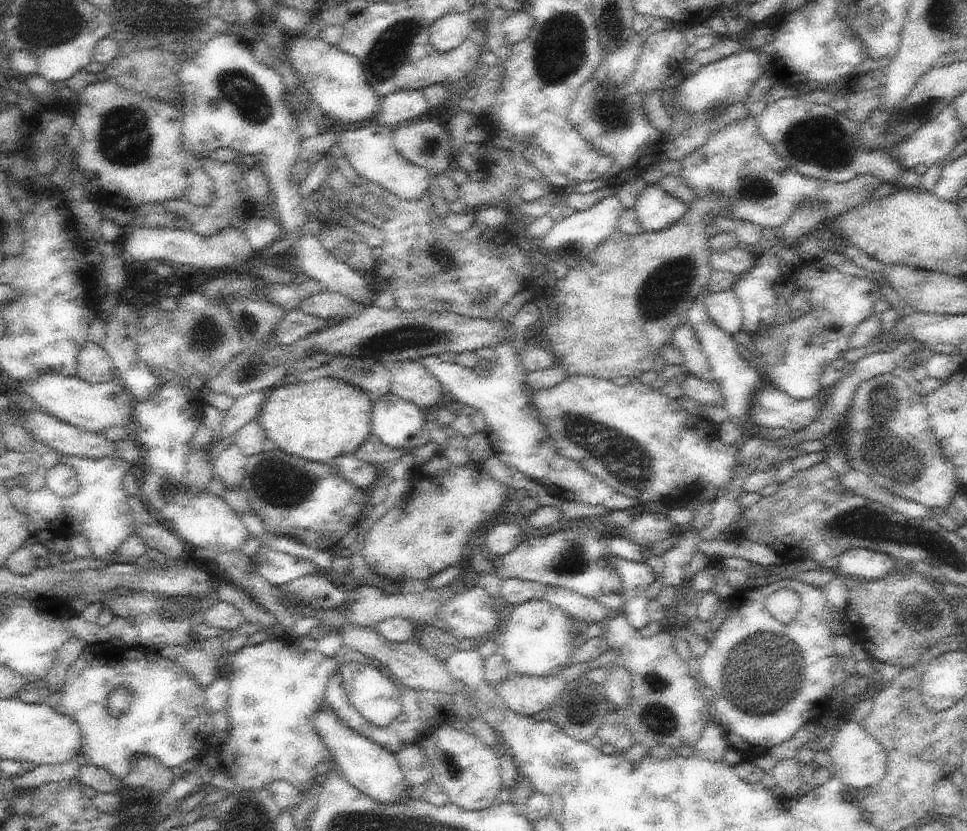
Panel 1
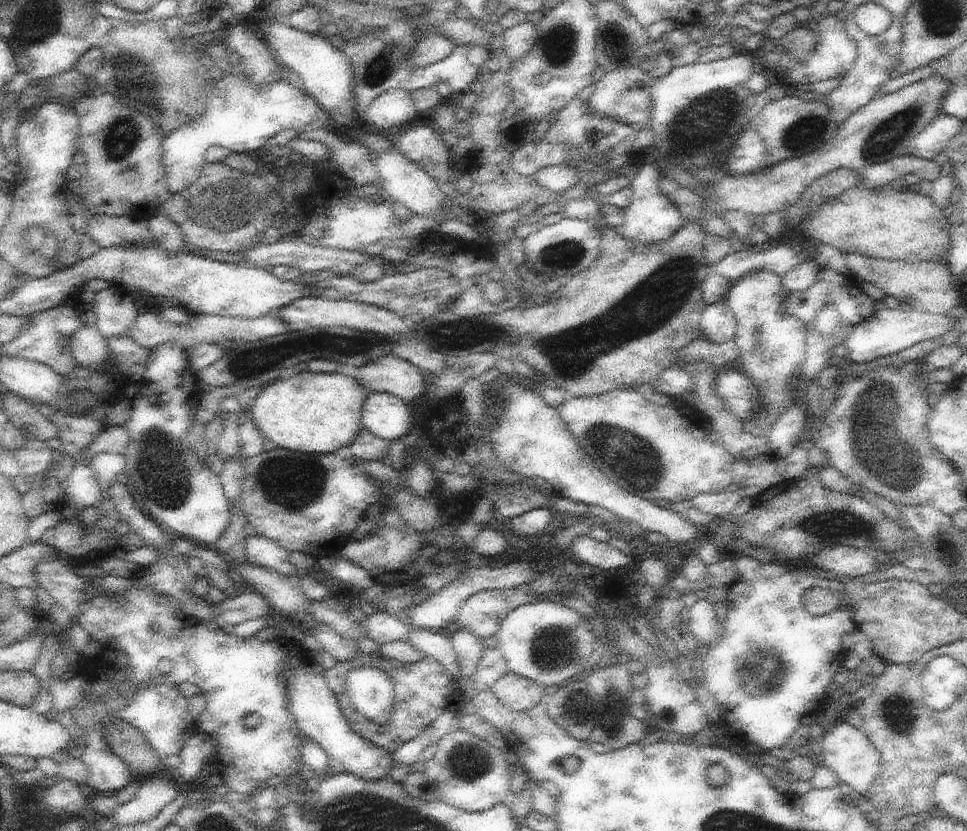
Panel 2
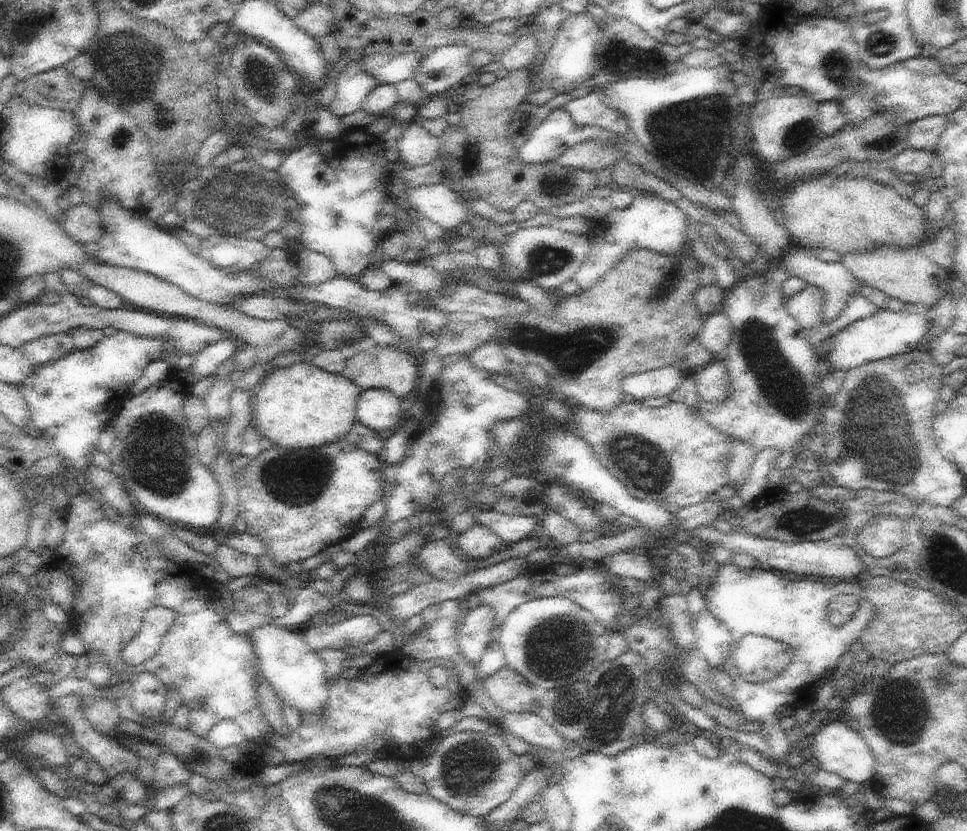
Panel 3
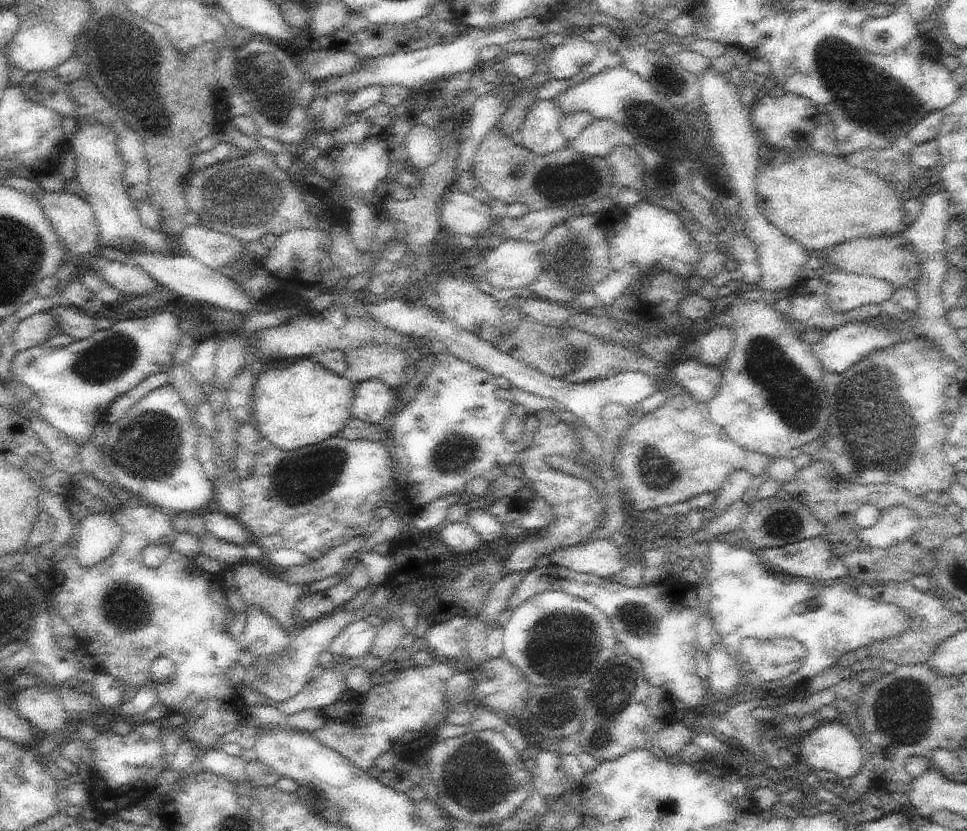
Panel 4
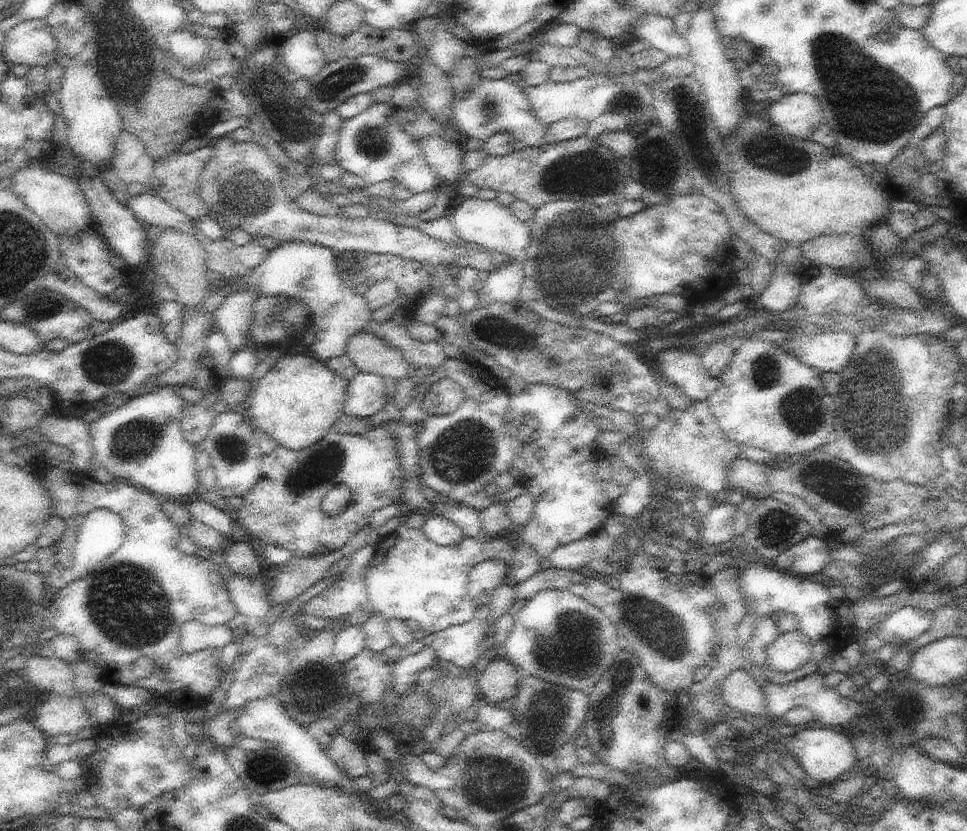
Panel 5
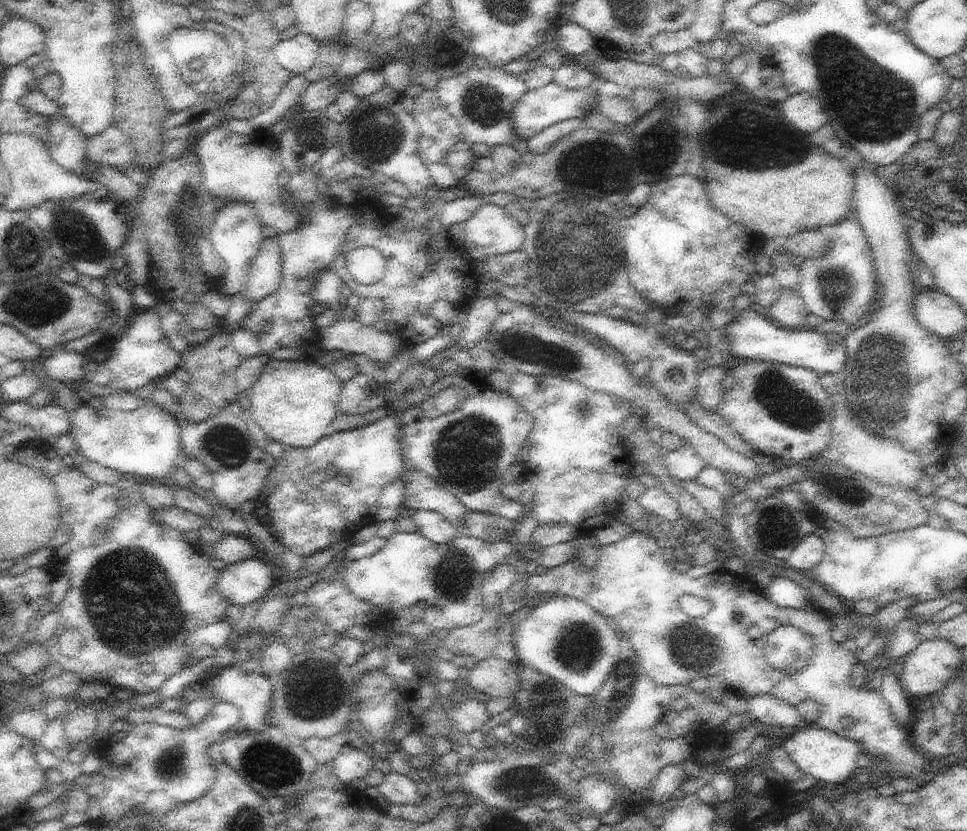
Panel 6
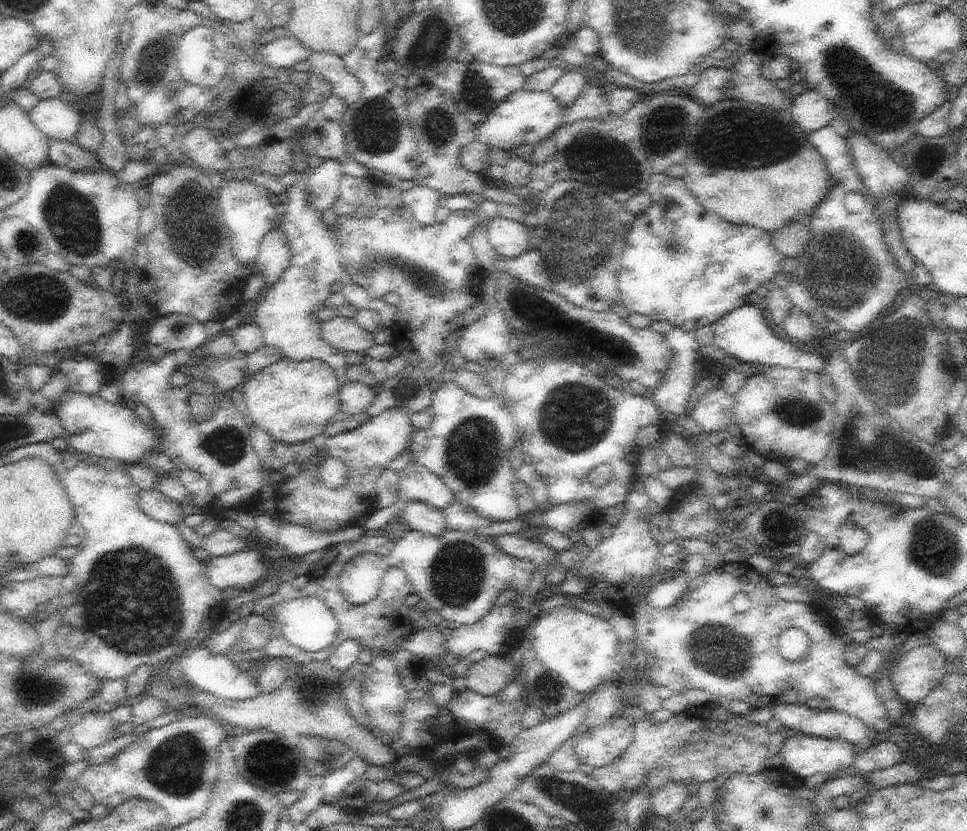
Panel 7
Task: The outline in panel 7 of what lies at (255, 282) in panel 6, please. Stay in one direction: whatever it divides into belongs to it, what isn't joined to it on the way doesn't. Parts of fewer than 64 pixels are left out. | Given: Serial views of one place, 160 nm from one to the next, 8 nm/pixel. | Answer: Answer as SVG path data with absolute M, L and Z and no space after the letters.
M274 227L259 246L256 258L257 272L260 271L268 284L272 286L290 266L292 251L283 228Z

